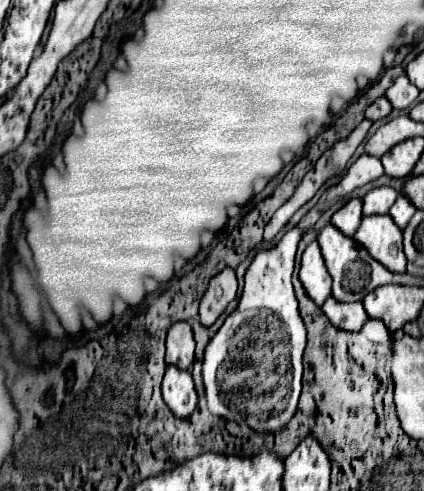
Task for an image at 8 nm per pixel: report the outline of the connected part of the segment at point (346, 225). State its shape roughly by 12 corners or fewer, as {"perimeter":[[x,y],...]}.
{"perimeter":[[352,198],[330,220],[346,236],[362,222],[362,200]]}

